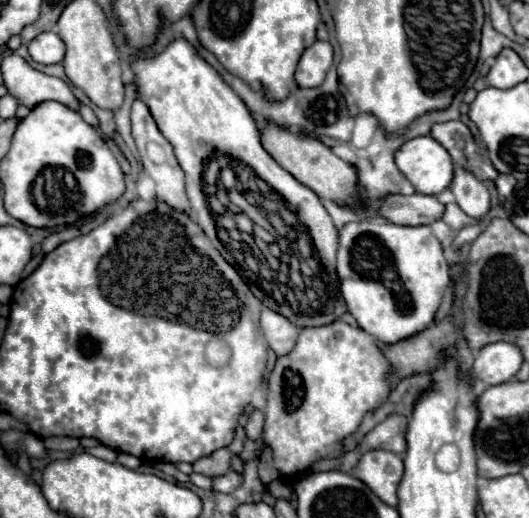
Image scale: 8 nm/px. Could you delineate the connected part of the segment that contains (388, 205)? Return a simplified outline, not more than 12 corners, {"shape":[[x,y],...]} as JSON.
{"shape":[[390,195],[380,215],[396,225],[432,225],[444,205],[432,195]]}

